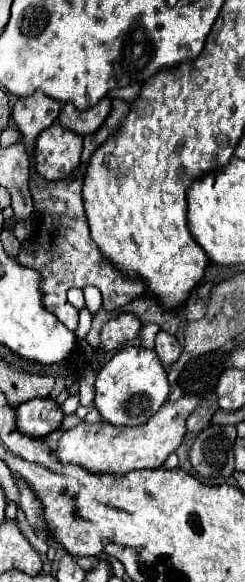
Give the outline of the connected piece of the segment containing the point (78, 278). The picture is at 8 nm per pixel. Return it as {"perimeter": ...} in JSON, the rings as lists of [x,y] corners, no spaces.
{"perimeter":[[[34,172],[30,176],[30,194],[34,200],[34,212],[40,216],[38,228],[34,234],[32,248],[20,248],[20,254],[16,256],[18,264],[24,264],[28,268],[34,268],[40,272],[40,288],[42,288],[42,304],[70,330],[76,330],[78,326],[78,310],[68,302],[66,292],[68,288],[84,288],[84,286],[96,286],[102,294],[102,308],[112,312],[134,298],[142,296],[146,292],[146,282],[140,278],[126,276],[110,260],[106,260],[100,252],[100,248],[90,238],[90,228],[86,220],[86,212],[82,206],[82,178],[66,178],[58,182],[48,182]]]}

